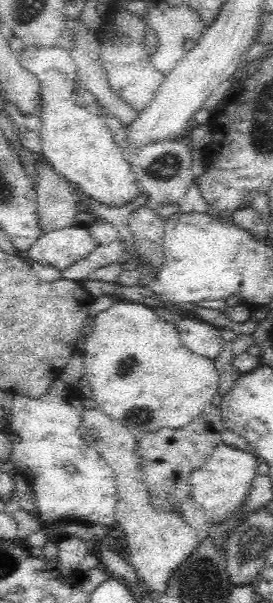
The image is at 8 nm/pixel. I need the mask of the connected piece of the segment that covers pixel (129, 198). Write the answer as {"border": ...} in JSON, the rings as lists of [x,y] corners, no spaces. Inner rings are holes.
{"border":[[[26,46],[19,54],[20,64],[39,80],[39,111],[41,126],[38,129],[41,138],[41,152],[45,159],[68,182],[74,184],[82,194],[107,206],[125,206],[131,204],[140,194],[137,179],[130,164],[124,159],[116,140],[117,131],[110,128],[107,120],[88,106],[79,105],[75,100],[73,86],[79,80],[77,66],[69,50],[59,47]]]}

